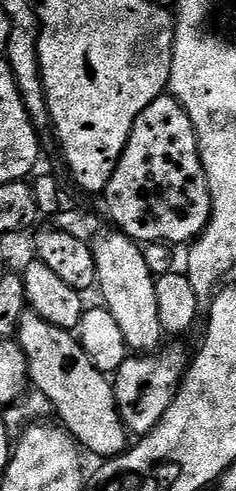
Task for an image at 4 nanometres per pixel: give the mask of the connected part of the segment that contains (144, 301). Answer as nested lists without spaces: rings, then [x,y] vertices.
[[[120,230],[112,231],[102,231],[91,244],[97,271],[96,287],[101,288],[100,303],[115,318],[115,326],[123,333],[130,353],[152,354],[163,344],[159,302],[155,298],[155,272],[149,269],[149,260],[141,253],[144,252],[142,245]]]

